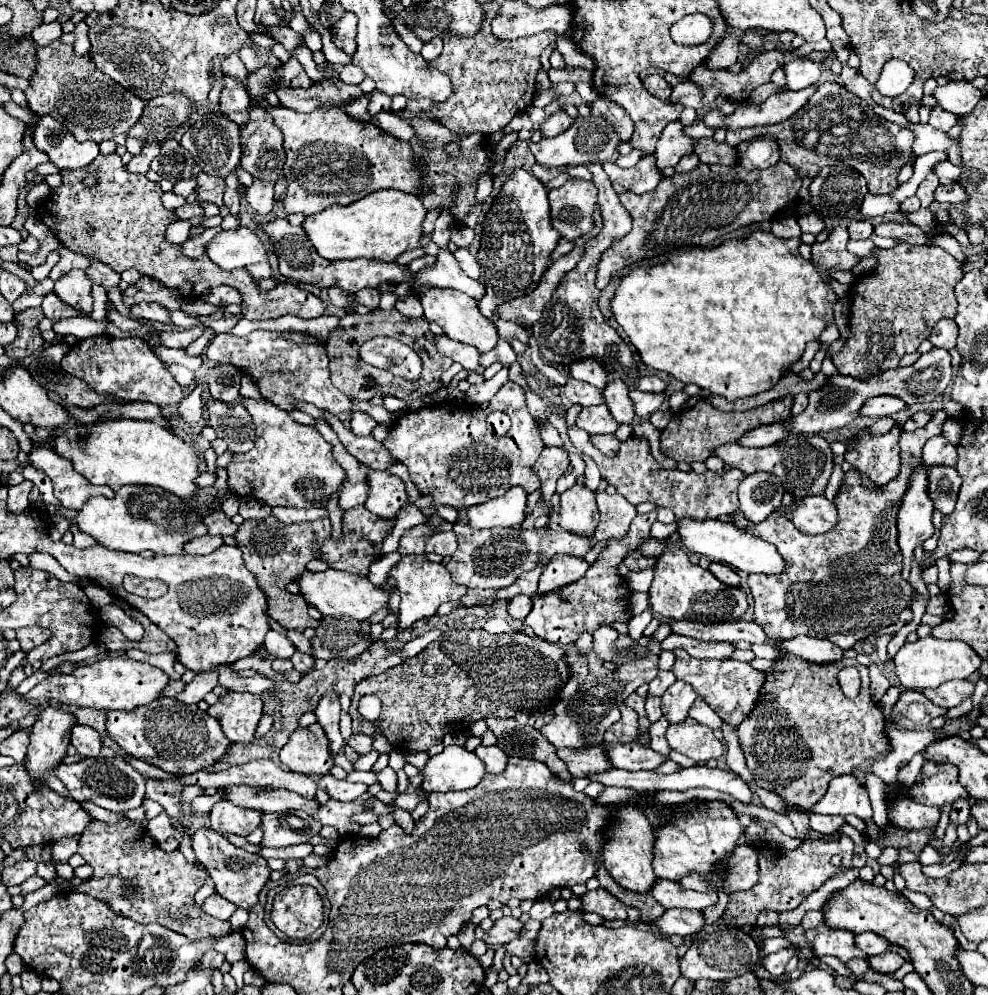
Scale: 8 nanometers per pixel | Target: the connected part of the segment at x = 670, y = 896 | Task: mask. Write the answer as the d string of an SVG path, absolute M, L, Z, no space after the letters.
M657 879L649 893L665 909L681 907L681 909L703 911L705 907L709 907L709 905L713 905L717 901L717 895L713 891L699 893L699 891L683 889L677 881L669 881L669 879Z

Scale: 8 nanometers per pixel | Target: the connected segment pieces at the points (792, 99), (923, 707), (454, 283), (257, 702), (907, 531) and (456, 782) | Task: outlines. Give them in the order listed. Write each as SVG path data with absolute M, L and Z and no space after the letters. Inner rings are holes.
M811 85L807 89L801 91L779 91L775 95L771 95L765 103L761 105L739 105L737 111L729 117L723 117L721 111L711 109L705 117L703 123L719 129L719 127L727 127L727 129L743 129L743 127L755 127L755 125L773 125L773 123L781 123L785 119L789 119L793 113L797 113L807 101L809 97L817 91L817 85Z
M903 691L895 707L891 709L891 721L903 729L921 729L927 727L931 719L947 715L949 709L933 705L923 693L919 691Z
M447 247L439 249L435 265L423 267L423 271L417 271L417 281L415 281L415 287L411 293L419 295L417 289L423 285L457 289L457 291L467 293L473 299L479 299L479 295L485 295L485 287L479 281L475 281L463 273L457 259L447 251Z
M225 693L207 709L207 713L221 723L229 741L249 743L253 741L253 733L263 715L263 701L253 693Z
M921 467L911 475L909 489L903 497L899 517L897 517L897 529L899 529L899 549L903 555L903 579L909 579L911 563L913 563L913 551L917 545L923 545L933 533L933 505L927 497L927 469Z
M449 745L435 757L429 757L421 775L421 787L425 793L447 793L475 787L479 779L483 779L485 767L475 753L459 745Z

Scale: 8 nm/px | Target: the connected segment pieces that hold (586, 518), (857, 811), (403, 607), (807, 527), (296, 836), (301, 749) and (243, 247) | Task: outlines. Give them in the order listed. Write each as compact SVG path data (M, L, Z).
M575 485L561 493L561 513L559 525L581 537L593 537L599 523L599 511L595 503L595 493L585 485Z
M841 775L829 783L827 795L811 809L821 815L857 815L861 819L871 817L871 803L865 785L855 775Z
M409 555L403 557L391 571L389 577L395 579L395 587L401 593L401 605L399 605L399 627L407 629L411 627L415 621L423 619L423 617L431 617L437 613L439 605L445 601L457 601L461 599L467 589L463 585L457 585L451 581L449 571L445 569L443 563L431 563L425 555Z
M807 495L793 505L793 513L789 515L789 507L777 507L775 511L785 513L795 527L803 533L825 533L831 525L837 523L835 505L823 495Z
M303 811L265 813L261 827L263 847L289 847L297 843L307 843L313 835L321 831L321 823L315 823L315 819L311 819L311 815Z
M321 725L309 727L307 743L285 743L281 749L281 761L287 769L305 773L305 775L325 775L333 767L333 759L329 755L327 737Z
M247 227L217 233L205 247L207 257L221 269L237 269L251 263L267 261L267 251L261 239Z

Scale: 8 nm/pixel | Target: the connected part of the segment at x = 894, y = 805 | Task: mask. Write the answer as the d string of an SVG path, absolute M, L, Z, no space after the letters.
M903 797L891 801L887 809L889 809L889 821L901 829L919 831L925 827L935 827L939 821L939 807L927 807Z

